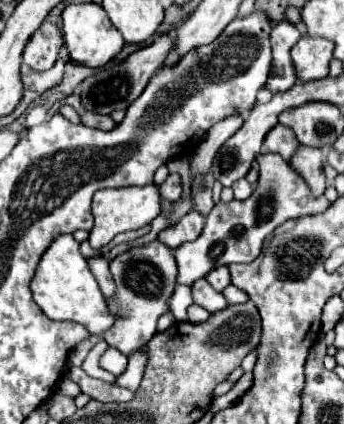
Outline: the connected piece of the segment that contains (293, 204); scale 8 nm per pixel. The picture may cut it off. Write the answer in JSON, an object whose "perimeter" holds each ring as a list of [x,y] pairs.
{"perimeter":[[[276,154],[260,156],[258,164],[260,178],[254,194],[244,202],[232,200],[230,204],[216,204],[206,216],[206,226],[200,238],[194,242],[184,242],[176,248],[178,284],[194,284],[198,278],[204,278],[218,266],[256,260],[264,238],[272,234],[280,224],[300,216],[314,216],[328,208],[328,200],[324,200],[324,196],[312,198],[312,194],[308,194],[308,186],[304,186],[304,182],[292,174],[290,164],[286,164],[282,158],[276,158]]]}

